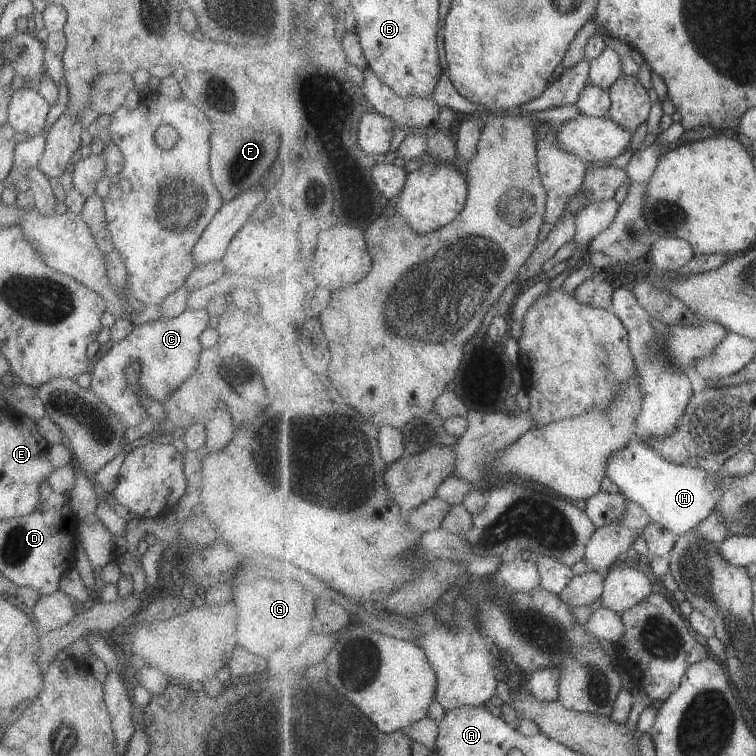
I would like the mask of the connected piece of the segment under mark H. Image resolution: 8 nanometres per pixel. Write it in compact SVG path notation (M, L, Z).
M637 436L633 437L633 440L629 442L629 446L621 448L621 450L618 450L609 458L609 462L607 462L607 476L615 482L619 492L626 495L628 500L637 502L651 516L653 525L661 524L663 528L675 532L677 537L692 530L715 511L717 504L723 498L723 492L725 492L726 476L723 473L710 475L703 468L671 463L664 459L655 449L649 448L647 444L643 444Z

